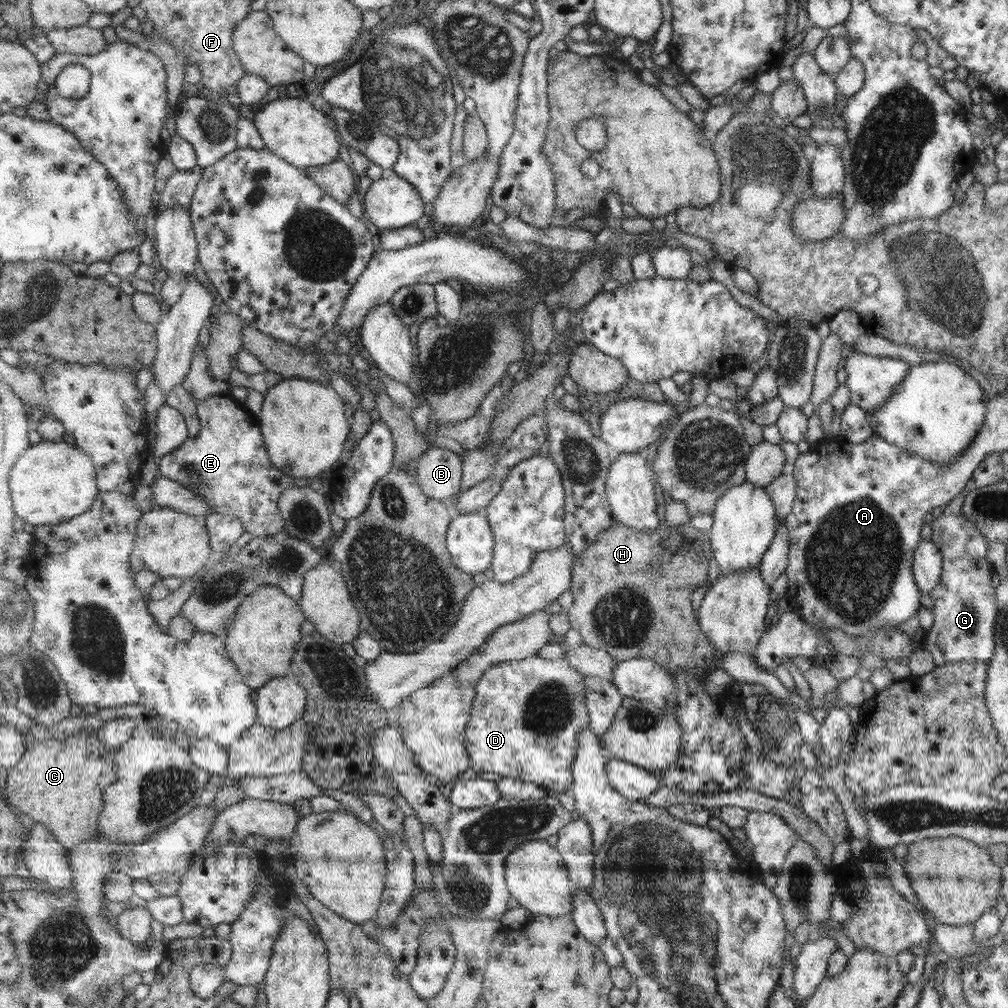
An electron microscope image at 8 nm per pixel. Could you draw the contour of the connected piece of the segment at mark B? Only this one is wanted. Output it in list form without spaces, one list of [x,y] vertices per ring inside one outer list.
[[[432,446],[417,460],[415,474],[427,495],[449,503],[460,491],[463,471],[461,455]]]

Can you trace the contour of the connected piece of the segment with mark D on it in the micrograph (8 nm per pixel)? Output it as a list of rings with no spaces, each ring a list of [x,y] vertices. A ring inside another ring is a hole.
[[[537,656],[529,657],[525,660],[505,661],[497,663],[486,670],[482,676],[481,682],[476,684],[476,695],[473,708],[471,709],[471,720],[467,726],[465,742],[467,742],[467,753],[471,755],[471,766],[475,772],[480,772],[484,776],[493,776],[496,778],[511,778],[513,780],[534,783],[551,793],[570,794],[575,782],[575,774],[572,768],[579,752],[579,734],[591,726],[591,715],[586,705],[586,684],[584,678],[587,677],[576,668],[573,668],[566,658],[561,659],[543,659]]]

